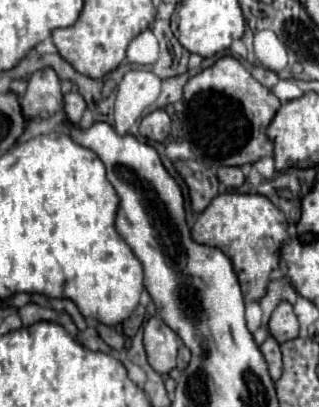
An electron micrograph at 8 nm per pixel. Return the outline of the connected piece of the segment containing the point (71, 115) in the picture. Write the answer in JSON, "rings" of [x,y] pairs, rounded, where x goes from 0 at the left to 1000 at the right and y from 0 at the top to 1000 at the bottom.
{"rings":[[[223,224],[223,229],[204,233],[204,243],[197,243],[197,287],[204,287],[204,297],[241,307],[266,268],[273,268],[266,243],[241,224]]]}

